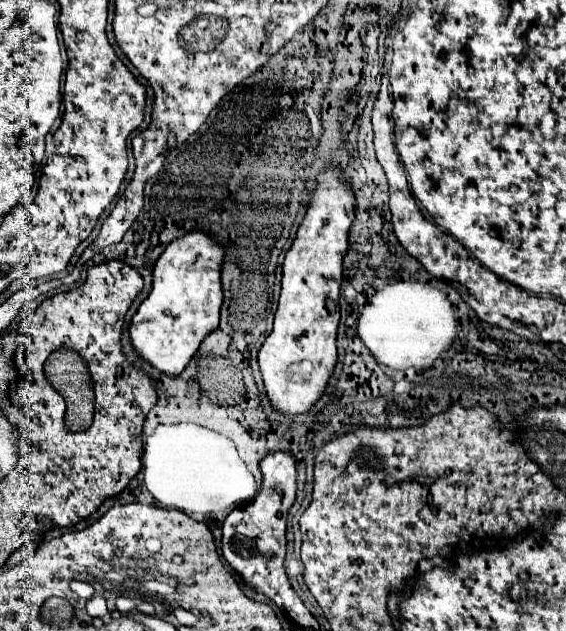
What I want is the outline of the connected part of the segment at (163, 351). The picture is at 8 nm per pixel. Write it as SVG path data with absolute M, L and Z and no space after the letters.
M190 232L182 236L182 240L168 244L156 260L152 290L130 322L130 342L136 354L162 374L178 376L188 366L202 340L218 328L222 306L222 258L224 250L220 250L214 240L208 240L204 232Z

